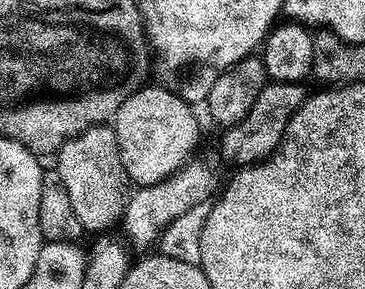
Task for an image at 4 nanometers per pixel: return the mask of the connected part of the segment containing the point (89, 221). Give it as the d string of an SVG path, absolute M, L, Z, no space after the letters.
M96 124L87 128L82 134L67 140L55 153L54 160L54 171L60 176L62 186L66 186L66 194L85 233L104 234L113 229L110 227L121 221L130 195L130 181L126 166L122 166L115 127Z

